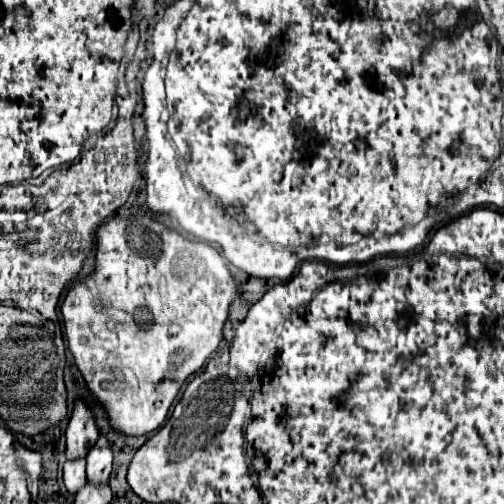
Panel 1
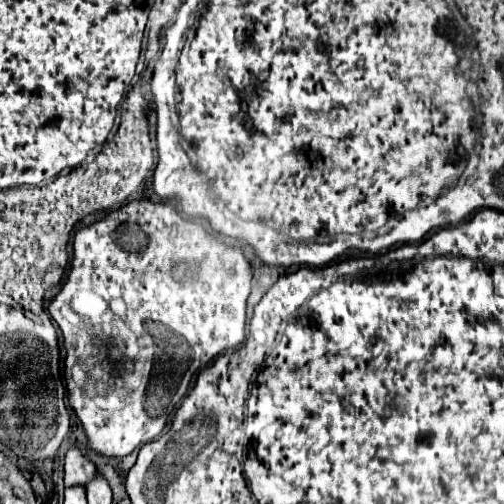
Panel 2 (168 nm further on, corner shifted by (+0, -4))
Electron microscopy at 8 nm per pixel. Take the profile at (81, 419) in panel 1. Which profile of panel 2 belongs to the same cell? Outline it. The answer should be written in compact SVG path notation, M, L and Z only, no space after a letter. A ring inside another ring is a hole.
M71 445L65 453L65 485L87 485L95 473L97 469L91 457L77 445Z

